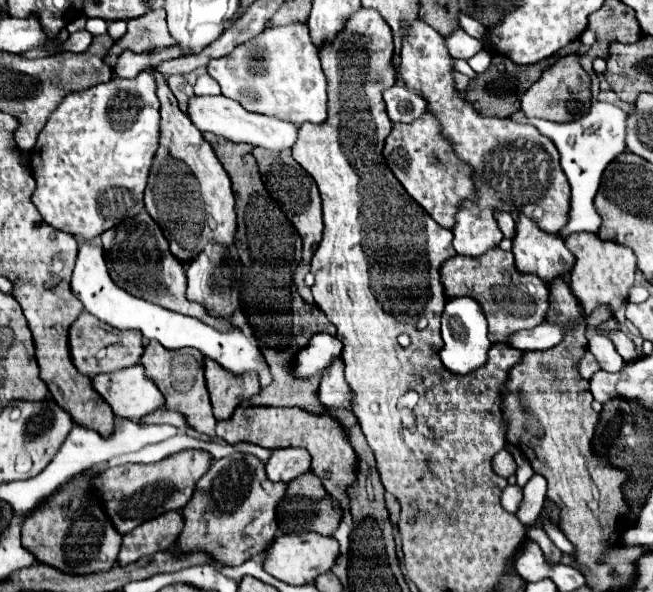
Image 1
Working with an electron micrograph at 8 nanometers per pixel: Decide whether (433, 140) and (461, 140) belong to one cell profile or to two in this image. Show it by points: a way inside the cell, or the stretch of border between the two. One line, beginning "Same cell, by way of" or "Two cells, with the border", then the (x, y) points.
Two cells, with the border (427, 111), (430, 111), (437, 120), (437, 123), (440, 123), (442, 136), (451, 142), (453, 153), (471, 169), (474, 194)

